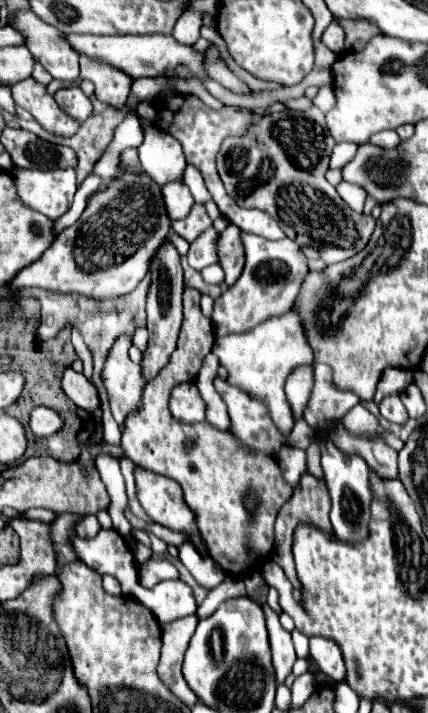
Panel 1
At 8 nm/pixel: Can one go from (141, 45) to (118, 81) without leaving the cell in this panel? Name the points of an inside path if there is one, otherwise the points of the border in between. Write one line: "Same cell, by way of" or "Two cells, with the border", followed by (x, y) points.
Two cells, with the border (79, 55), (100, 61), (102, 64), (113, 65), (122, 72), (128, 73), (128, 76), (131, 76), (133, 79)

